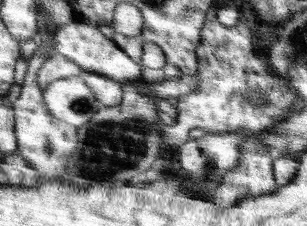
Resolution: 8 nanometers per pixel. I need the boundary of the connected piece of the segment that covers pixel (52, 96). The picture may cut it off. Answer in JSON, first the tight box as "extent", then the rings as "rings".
{"extent":[43,76,103,128],"rings":[[[82,76],[53,81],[43,93],[49,111],[67,126],[79,128],[103,108]]]}

